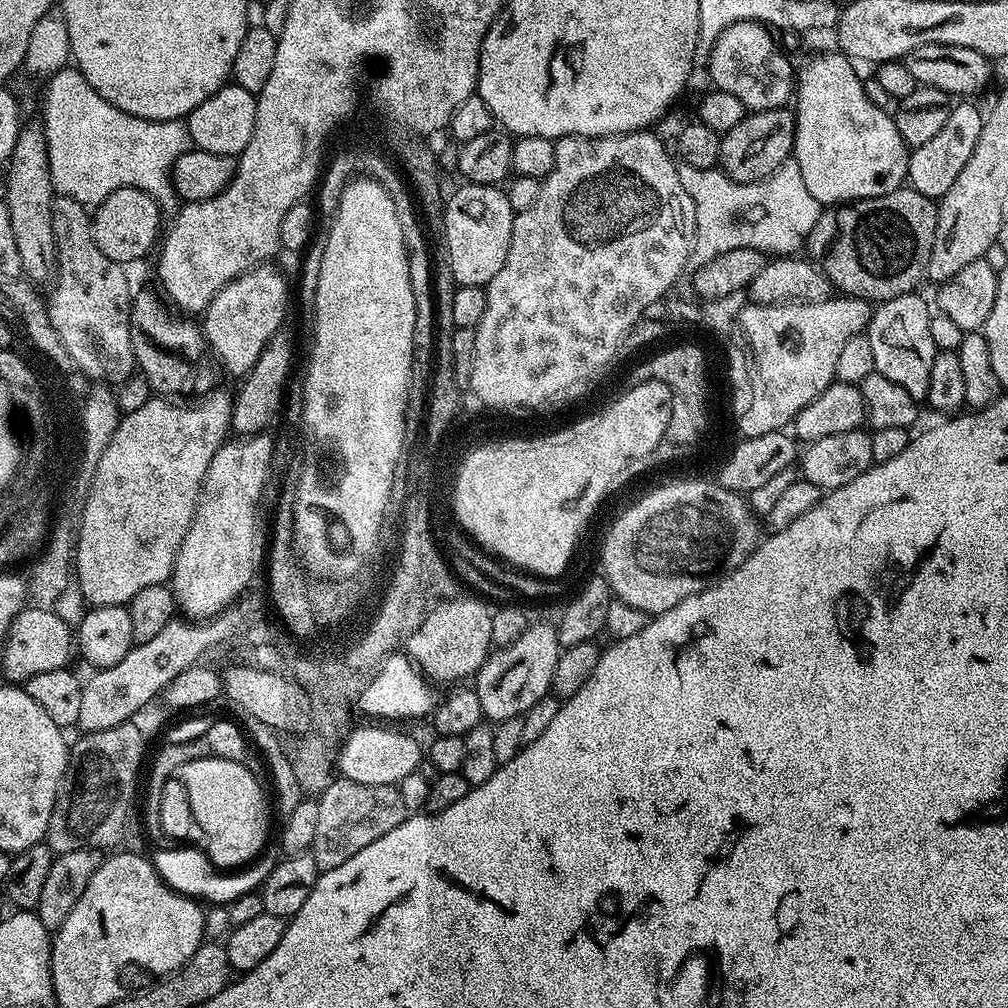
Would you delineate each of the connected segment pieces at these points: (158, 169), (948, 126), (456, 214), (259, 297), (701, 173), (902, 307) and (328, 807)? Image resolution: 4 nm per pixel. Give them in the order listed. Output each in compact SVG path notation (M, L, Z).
M69 66L59 76L47 81L48 93L42 96L42 127L48 143L48 165L52 175L52 187L61 196L74 198L79 204L95 206L114 190L137 188L155 198L161 209L175 209L178 197L172 185L172 167L182 153L189 151L188 125L184 120L147 120L118 110L86 78L80 69Z
M956 102L951 105L951 112L942 125L942 130L930 141L913 147L908 154L907 183L918 194L939 198L958 182L958 174L962 174L962 166L970 162L970 154L974 154L974 146L978 146L978 134L982 134L985 113L979 112L972 102Z
M461 183L456 193L447 197L444 206L444 244L448 251L450 269L460 286L487 286L494 274L502 270L510 250L510 234L516 213L503 187L494 184Z
M271 263L257 264L256 267L244 272L238 278L231 280L218 294L208 303L208 307L202 313L202 331L207 340L209 349L220 364L235 378L243 377L258 362L262 350L270 342L270 338L281 331L280 323L284 320L288 308L288 284L284 276L276 268L271 268Z
M792 158L765 180L753 184L732 184L728 188L720 188L722 176L716 168L699 168L680 162L676 169L696 211L696 241L692 244L690 257L691 263L696 266L742 247L756 248L765 254L799 253L822 211L822 205L810 194L810 190L806 190L802 170L798 170Z
M916 295L899 296L877 303L866 334L870 338L870 351L874 353L875 371L890 378L890 382L898 382L906 394L920 402L928 395L930 366L934 366L938 350L934 346L934 338L930 338L930 309L927 302Z
M336 778L319 794L318 822L314 829L314 842L310 854L319 872L334 870L342 862L350 862L358 850L366 850L370 842L378 842L382 834L390 834L394 826L407 820L410 813L406 802L402 802L399 787L394 784L386 786L366 786L362 782Z

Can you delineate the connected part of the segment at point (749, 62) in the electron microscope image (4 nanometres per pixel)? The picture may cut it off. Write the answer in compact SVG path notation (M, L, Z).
M757 20L734 22L718 34L712 43L708 56L708 76L713 80L715 87L726 94L734 94L738 102L748 112L761 112L785 107L794 96L794 64L790 61L789 53L780 47L779 39L774 35L773 29L766 24L759 24Z

